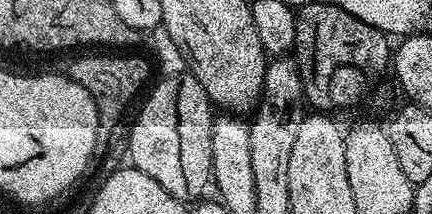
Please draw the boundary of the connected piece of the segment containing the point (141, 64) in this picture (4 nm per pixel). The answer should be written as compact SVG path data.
M85 53L82 59L75 60L67 70L68 78L83 85L83 89L91 93L91 101L95 101L98 144L108 144L113 126L126 118L125 110L129 102L137 94L142 94L141 86L149 79L148 61L141 55L133 54L137 53Z

